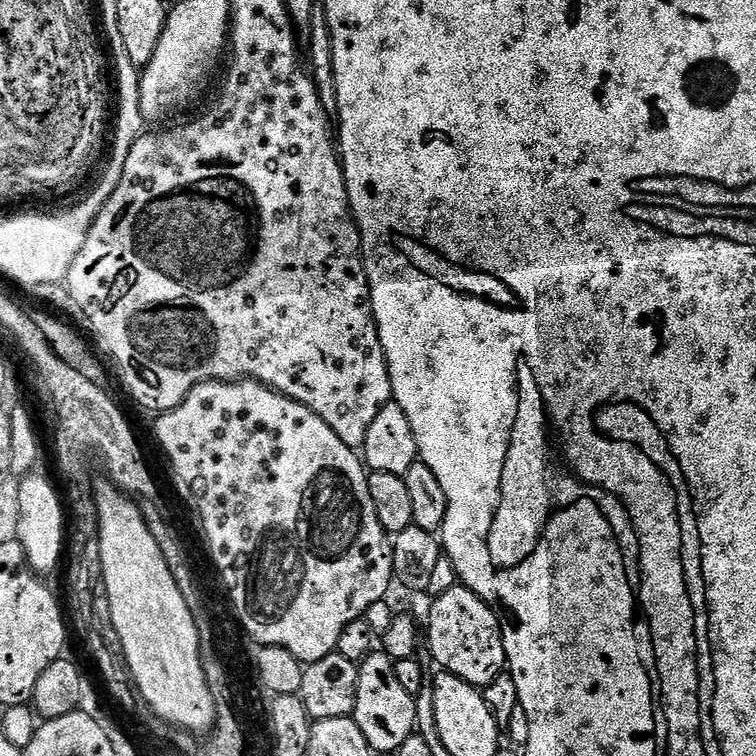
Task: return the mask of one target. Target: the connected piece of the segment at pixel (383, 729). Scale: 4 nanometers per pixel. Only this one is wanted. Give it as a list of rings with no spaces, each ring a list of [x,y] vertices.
[[[373,650],[359,661],[360,677],[356,687],[354,719],[373,753],[396,752],[412,736],[416,724],[416,704],[413,693],[406,690],[396,677],[394,662],[382,650]]]

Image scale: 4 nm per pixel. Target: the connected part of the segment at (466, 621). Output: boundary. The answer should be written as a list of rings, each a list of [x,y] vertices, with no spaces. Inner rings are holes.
[[[455,587],[442,593],[428,612],[428,648],[443,671],[462,678],[473,688],[484,690],[506,668],[501,619],[487,602],[479,600],[468,588]]]

